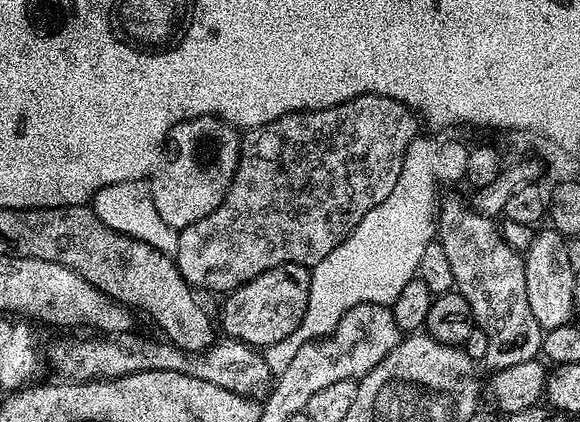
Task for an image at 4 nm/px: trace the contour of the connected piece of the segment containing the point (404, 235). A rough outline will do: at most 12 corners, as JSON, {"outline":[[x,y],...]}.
{"outline":[[410,142],[386,202],[311,269],[273,374],[359,304],[390,306],[438,232],[440,144]]}

